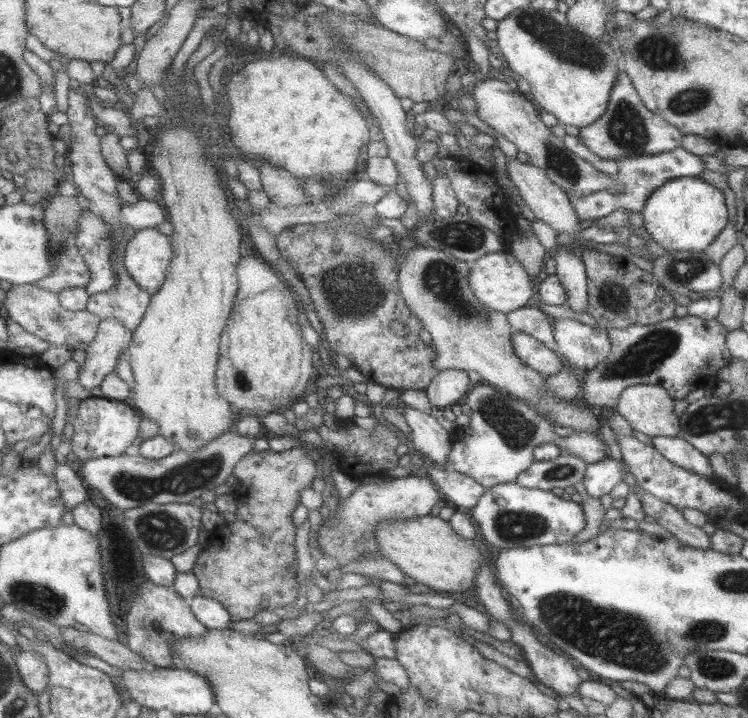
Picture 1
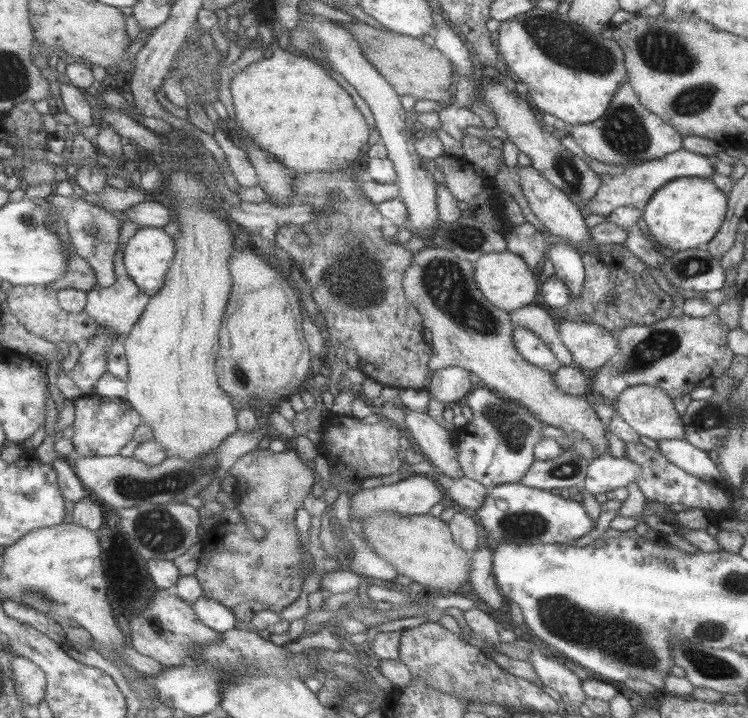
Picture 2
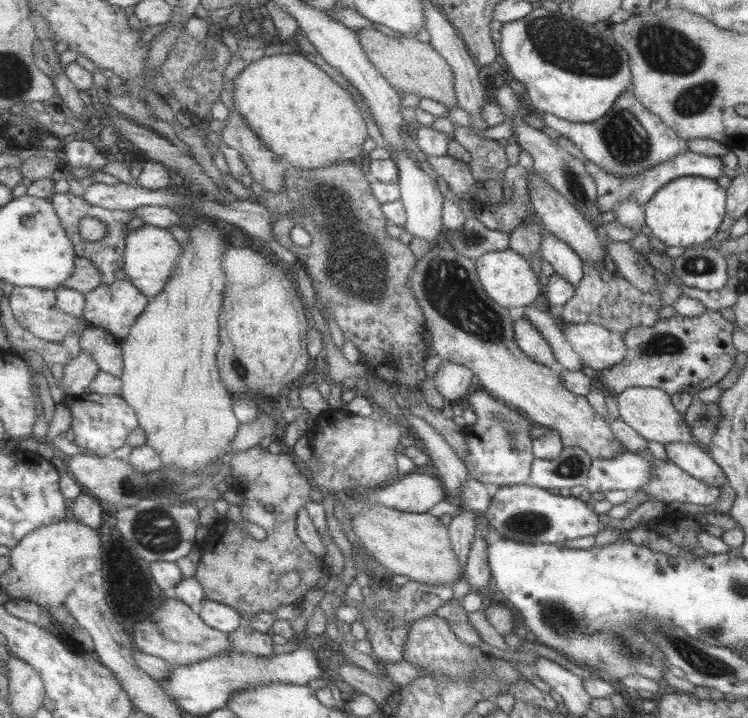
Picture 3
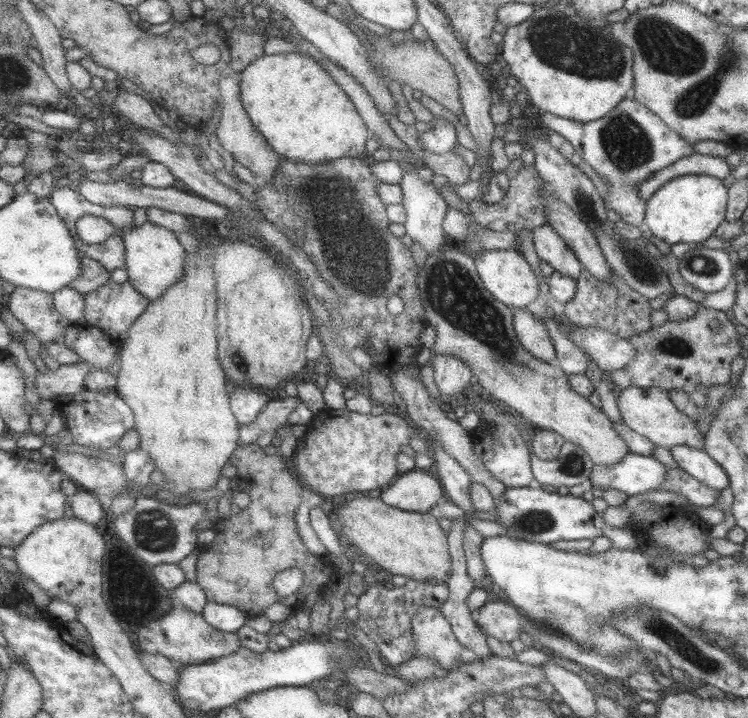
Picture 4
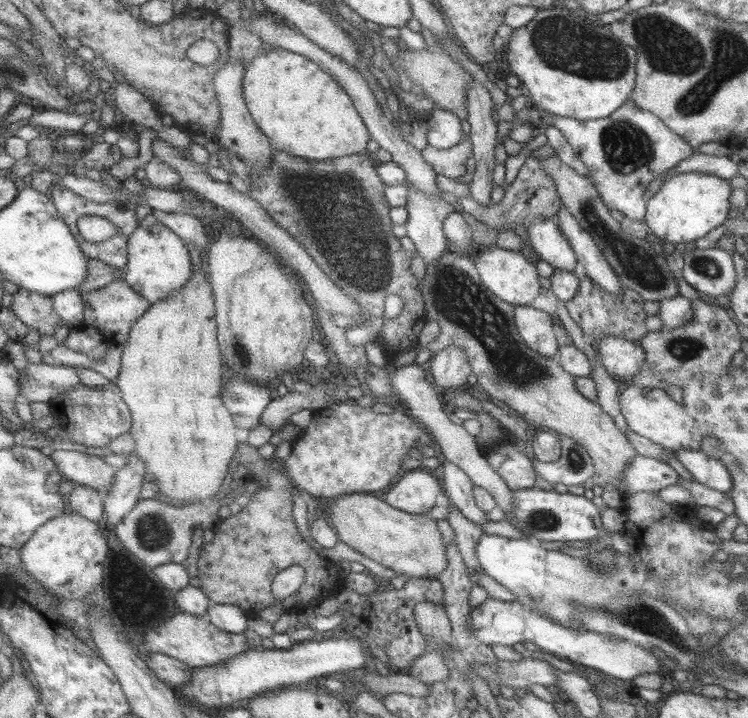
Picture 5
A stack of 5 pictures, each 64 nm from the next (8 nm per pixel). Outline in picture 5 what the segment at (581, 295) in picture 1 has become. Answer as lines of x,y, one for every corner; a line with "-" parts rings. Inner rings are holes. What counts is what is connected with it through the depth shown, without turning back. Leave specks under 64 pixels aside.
556,216
533,222
526,226
532,249
539,258
551,264
555,269
572,270
579,268
577,256
566,237
562,234

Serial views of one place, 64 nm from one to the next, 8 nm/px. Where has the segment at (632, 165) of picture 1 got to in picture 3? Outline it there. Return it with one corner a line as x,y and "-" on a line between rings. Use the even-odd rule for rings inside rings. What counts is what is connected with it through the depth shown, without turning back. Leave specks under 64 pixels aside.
558,135
555,139
564,150
567,150
572,156
579,158
585,164
588,172
596,177
595,183
597,184
598,208
601,212
613,210
614,205
620,203
622,199
630,201
630,199
634,198
634,201
638,201
638,204
645,206
660,188
672,182
675,178
702,176
704,178
717,179
719,176
724,176
723,163
720,157
704,156
703,154
698,154
690,150
677,154
669,161
661,162
659,165
643,170
641,173
635,175
620,176
610,174
602,170
602,168
592,166
585,157
585,154
569,138
566,138
564,135

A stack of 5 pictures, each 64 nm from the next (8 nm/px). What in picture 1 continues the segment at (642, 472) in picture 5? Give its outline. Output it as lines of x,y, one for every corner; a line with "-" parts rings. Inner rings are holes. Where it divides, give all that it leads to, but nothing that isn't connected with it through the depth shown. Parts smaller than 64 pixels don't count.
606,457
598,463
587,466
587,472
582,482
590,496
600,498
608,495
616,485
623,482
627,473
630,474
630,469
624,461
618,463
612,457

